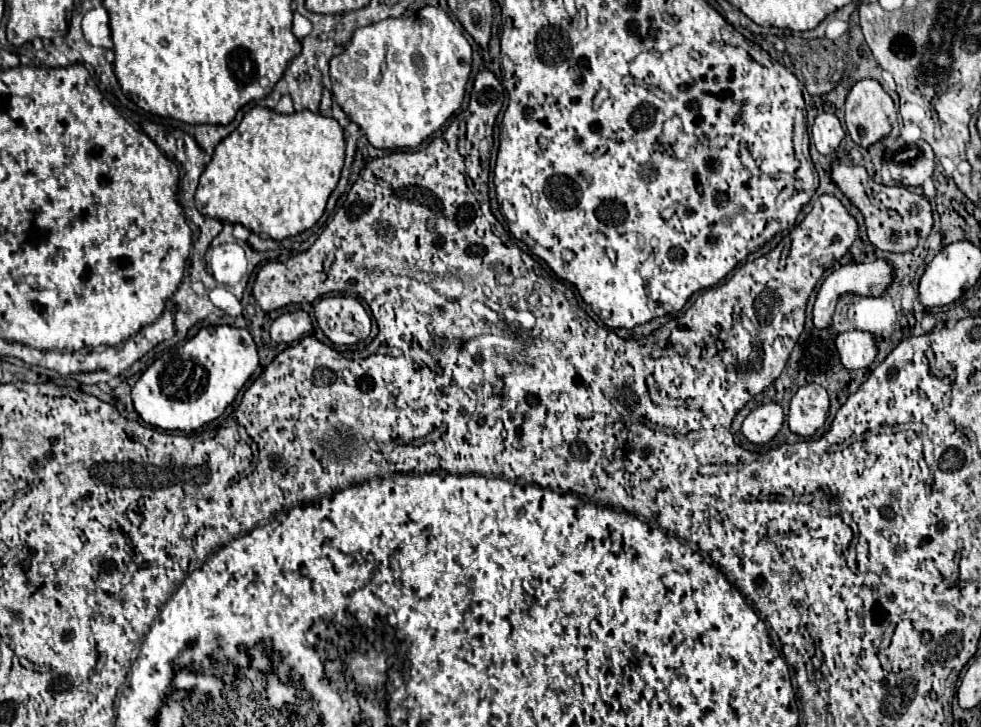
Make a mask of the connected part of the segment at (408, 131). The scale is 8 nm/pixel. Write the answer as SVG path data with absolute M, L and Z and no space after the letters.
M434 6L420 8L414 16L386 18L358 28L342 54L330 60L332 94L346 116L360 126L368 142L376 148L416 148L460 108L472 70L472 46L454 26L450 16Z

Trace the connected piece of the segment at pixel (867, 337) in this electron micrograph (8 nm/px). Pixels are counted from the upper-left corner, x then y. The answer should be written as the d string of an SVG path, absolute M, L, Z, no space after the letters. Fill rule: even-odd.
M846 332L836 338L836 346L840 352L840 360L848 370L868 368L876 354L878 342L876 336L870 332Z

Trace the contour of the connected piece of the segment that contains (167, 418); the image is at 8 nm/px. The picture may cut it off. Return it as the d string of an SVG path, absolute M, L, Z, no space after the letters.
M206 326L192 340L160 356L134 384L132 400L140 418L162 430L196 430L212 420L216 420L228 404L234 402L240 388L248 382L252 372L258 368L258 350L248 330L232 326Z

